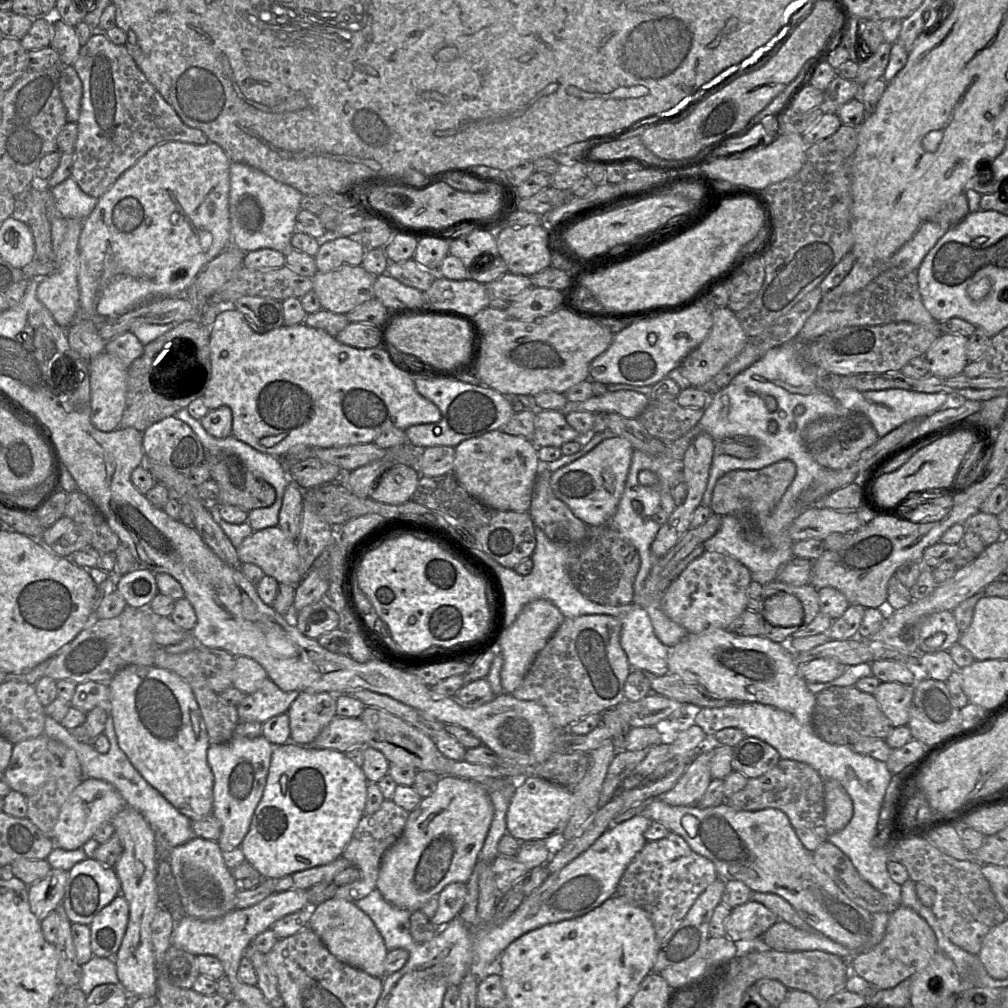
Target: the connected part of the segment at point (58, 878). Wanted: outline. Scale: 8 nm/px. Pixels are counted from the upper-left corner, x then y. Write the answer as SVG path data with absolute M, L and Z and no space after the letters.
M52 869L42 880L28 887L31 911L41 922L63 902L68 872Z

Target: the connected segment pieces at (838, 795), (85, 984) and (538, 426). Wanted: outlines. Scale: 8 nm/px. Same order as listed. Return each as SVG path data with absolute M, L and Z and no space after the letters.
M837 780L824 781L824 803L828 835L845 828L853 816L853 801Z
M93 955L87 963L82 965L82 975L78 986L86 996L99 985L118 985L119 983L115 962L110 958Z
M536 410L532 442L537 448L560 448L567 442L579 439L582 439L580 434L567 423L561 411Z

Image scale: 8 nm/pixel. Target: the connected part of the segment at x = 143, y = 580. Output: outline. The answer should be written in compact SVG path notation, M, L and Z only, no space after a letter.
M136 566L116 578L115 589L124 598L127 606L135 608L149 607L158 593L155 573L141 566Z

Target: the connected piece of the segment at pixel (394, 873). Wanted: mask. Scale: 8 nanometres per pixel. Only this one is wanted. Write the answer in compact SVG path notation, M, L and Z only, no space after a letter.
M440 777L435 791L410 812L401 836L384 854L376 888L386 901L413 913L447 885L467 883L493 816L490 796L476 781Z

